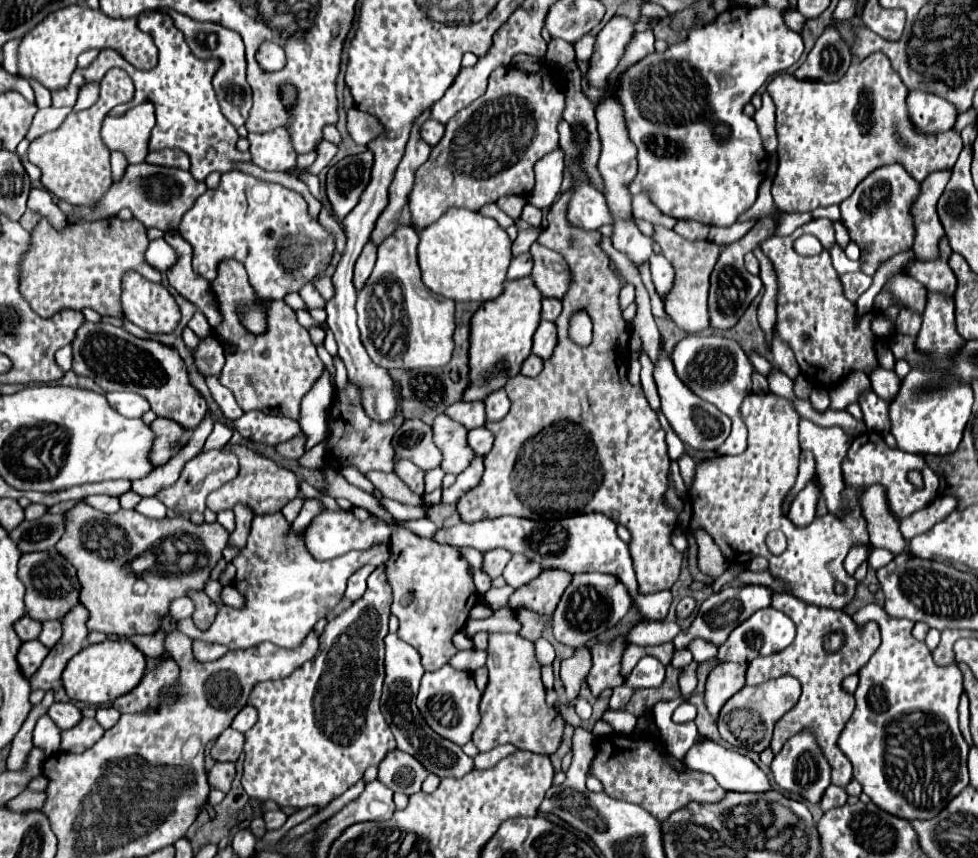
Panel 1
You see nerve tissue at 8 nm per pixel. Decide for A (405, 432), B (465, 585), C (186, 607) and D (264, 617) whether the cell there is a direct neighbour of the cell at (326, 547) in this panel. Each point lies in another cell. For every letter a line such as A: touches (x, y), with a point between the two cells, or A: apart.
A: apart
B: touches (390, 534)
C: apart
D: touches (339, 555)

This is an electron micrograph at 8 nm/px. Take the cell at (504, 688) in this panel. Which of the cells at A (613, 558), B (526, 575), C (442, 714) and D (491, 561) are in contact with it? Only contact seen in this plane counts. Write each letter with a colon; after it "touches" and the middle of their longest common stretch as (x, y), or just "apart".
A: apart
B: apart
C: touches (480, 715)
D: apart

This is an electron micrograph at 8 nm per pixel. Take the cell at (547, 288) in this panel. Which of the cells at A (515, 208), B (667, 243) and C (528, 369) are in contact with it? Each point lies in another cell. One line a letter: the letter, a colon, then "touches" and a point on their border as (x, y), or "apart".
A: apart
B: apart
C: apart

